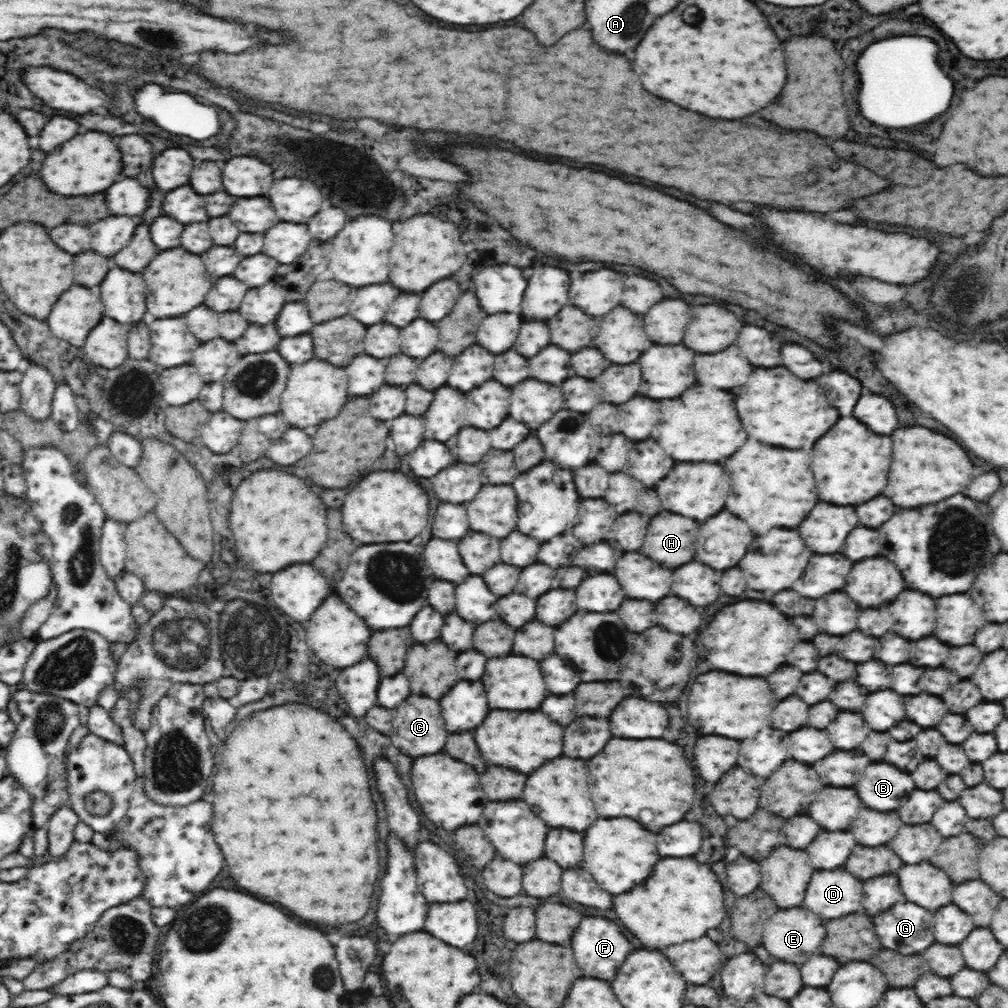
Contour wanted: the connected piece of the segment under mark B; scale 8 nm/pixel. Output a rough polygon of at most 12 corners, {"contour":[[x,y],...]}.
{"contour":[[870,764],[856,784],[860,800],[896,810],[914,790],[910,774]]}

